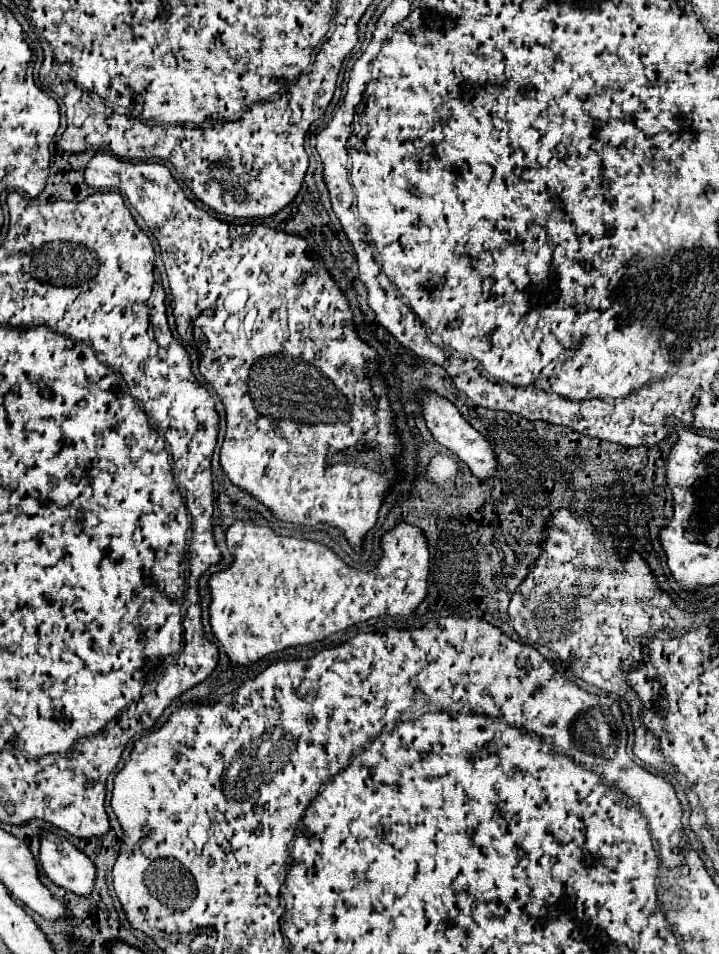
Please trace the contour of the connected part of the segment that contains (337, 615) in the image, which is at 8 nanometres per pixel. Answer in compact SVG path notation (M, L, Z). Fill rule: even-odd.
M235 520L231 526L225 528L225 540L227 540L227 548L233 552L233 564L229 566L227 572L217 572L209 578L207 582L207 588L209 588L209 596L211 596L211 604L209 604L209 624L213 628L213 634L219 642L219 646L225 650L227 658L229 658L229 664L231 666L249 666L249 664L255 664L257 660L261 660L263 656L267 654L273 654L273 652L281 652L289 646L299 646L299 644L311 644L311 642L317 642L317 640L323 640L335 632L341 632L357 622L365 622L369 618L375 618L375 608L383 610L381 614L385 616L385 610L397 610L397 612L387 612L387 616L411 616L415 614L415 610L419 608L419 604L427 598L427 586L429 586L429 548L427 548L427 538L425 534L409 524L409 522L399 522L395 528L391 528L389 532L383 534L381 538L381 558L377 562L377 566L369 572L361 572L361 570L355 570L351 568L349 564L345 564L341 560L341 556L331 550L329 546L325 546L323 542L315 542L315 540L305 540L305 538L295 538L295 536L281 536L277 534L271 526L259 526L255 520Z

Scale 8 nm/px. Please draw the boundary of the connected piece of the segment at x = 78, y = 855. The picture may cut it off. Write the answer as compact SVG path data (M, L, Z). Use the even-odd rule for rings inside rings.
M43 832L39 844L39 862L51 882L79 896L87 896L93 890L95 866L83 852L51 832Z

